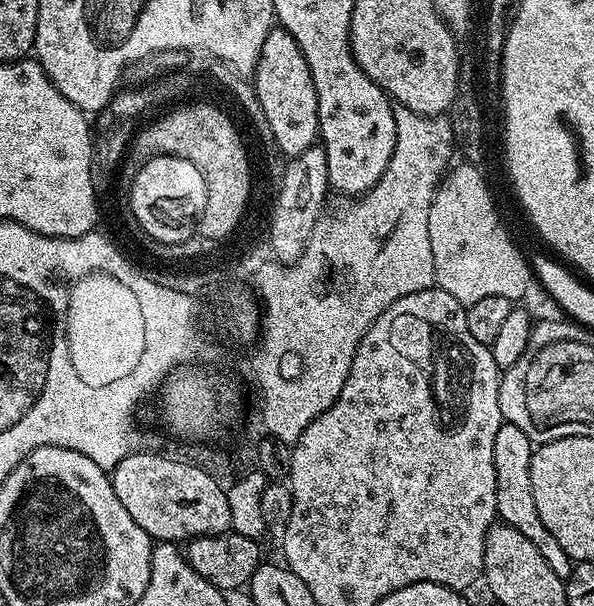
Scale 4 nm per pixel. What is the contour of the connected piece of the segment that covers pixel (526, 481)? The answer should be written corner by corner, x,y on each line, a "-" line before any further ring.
504,422
501,430
497,430
497,438
493,441
493,466
497,474
497,516
500,521
513,530
521,530
525,538
537,546
537,551
549,566
553,566
553,574
564,582
571,579
573,561
565,550
557,543
557,538
545,530
545,522
541,522
541,514
537,514
537,506
533,503
533,482
529,478
529,466
531,465
531,453
533,445
531,439
523,430
517,430
517,426

